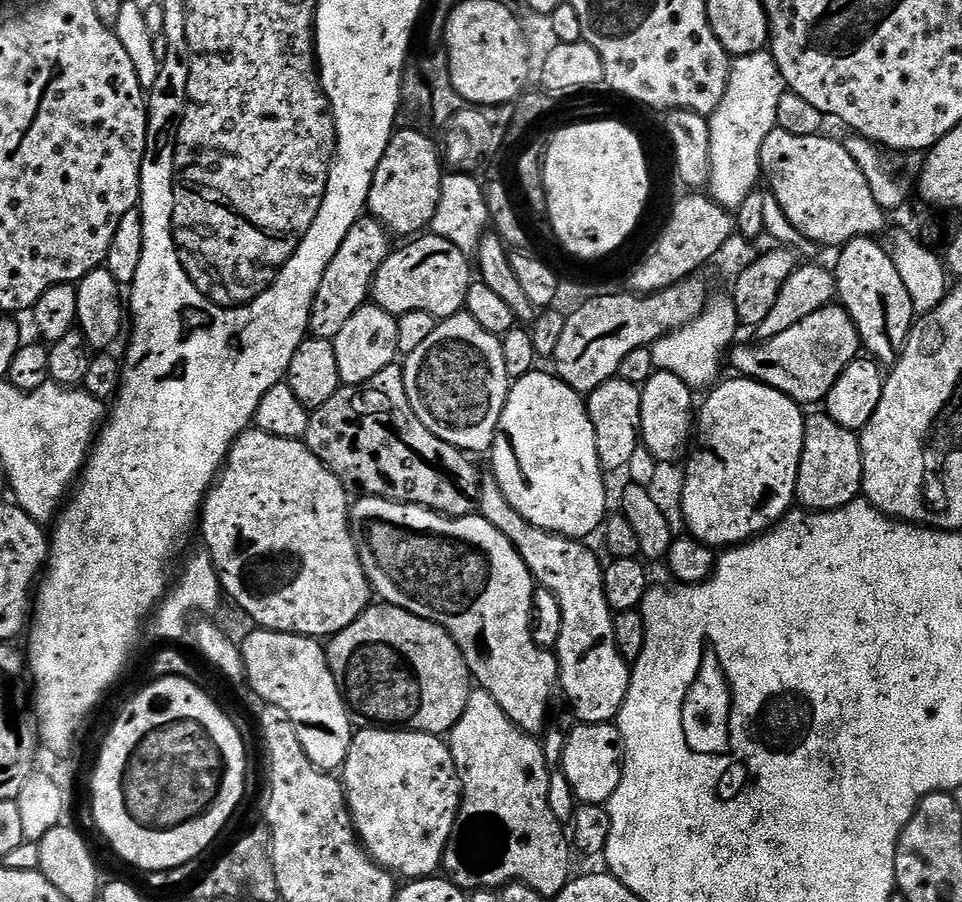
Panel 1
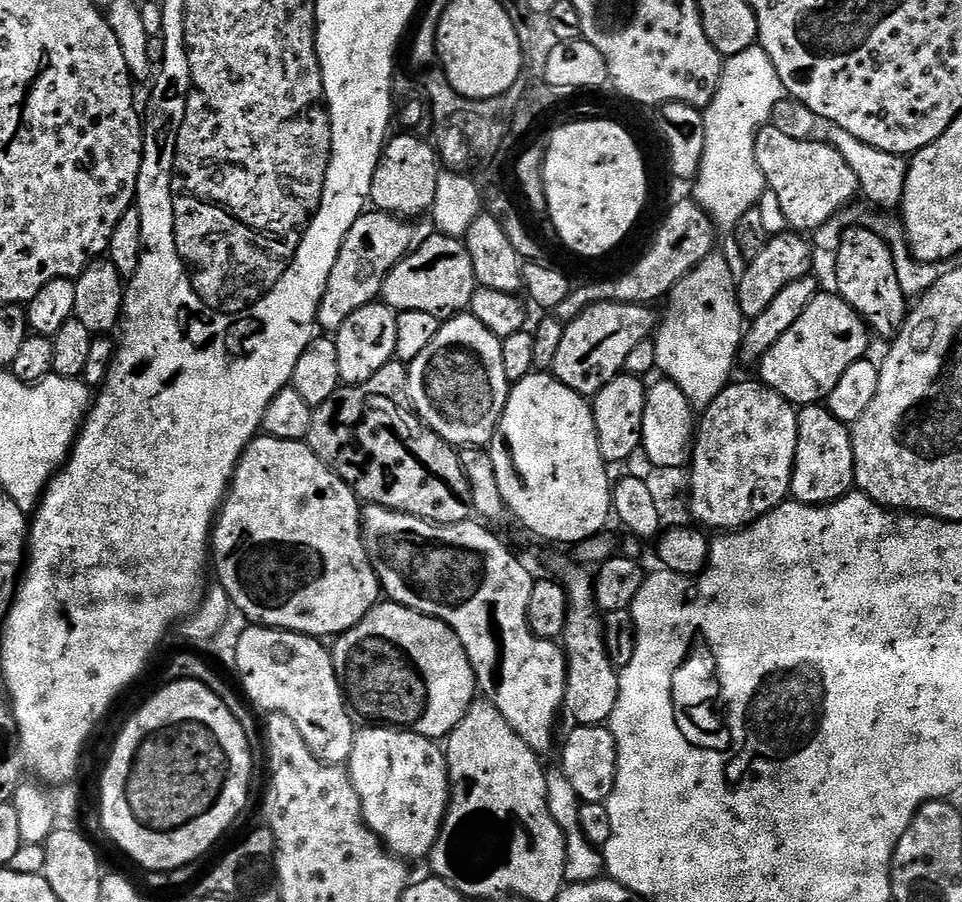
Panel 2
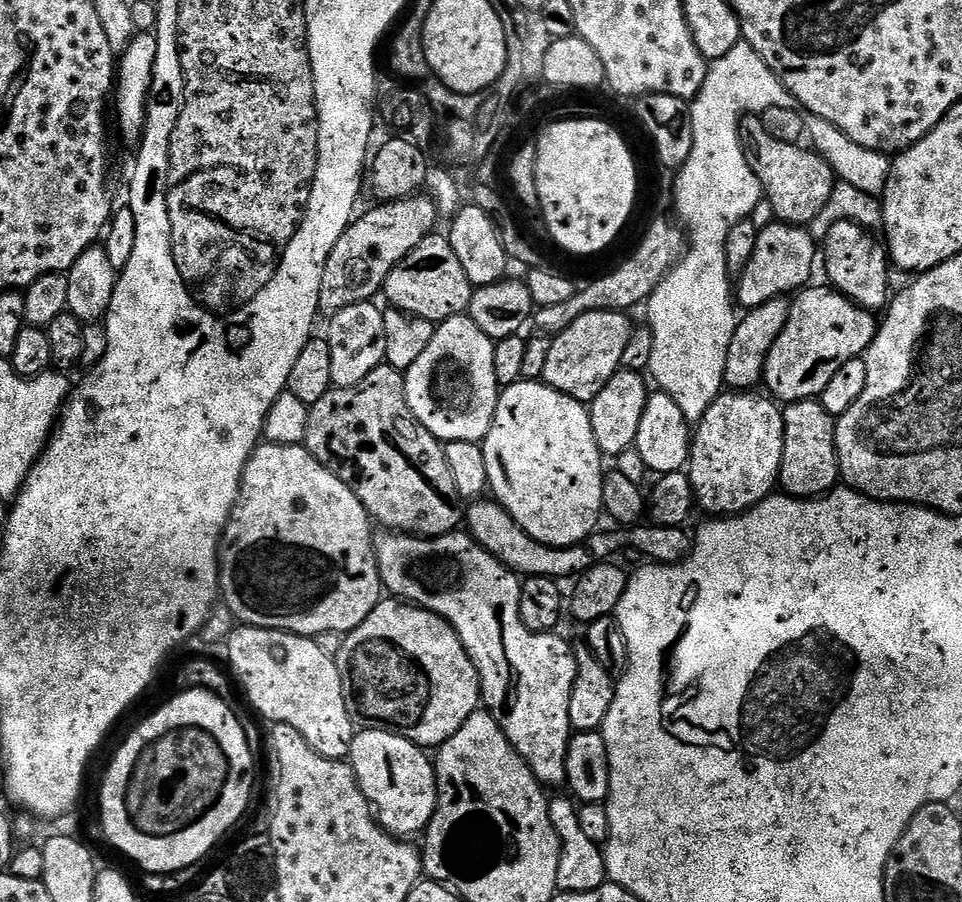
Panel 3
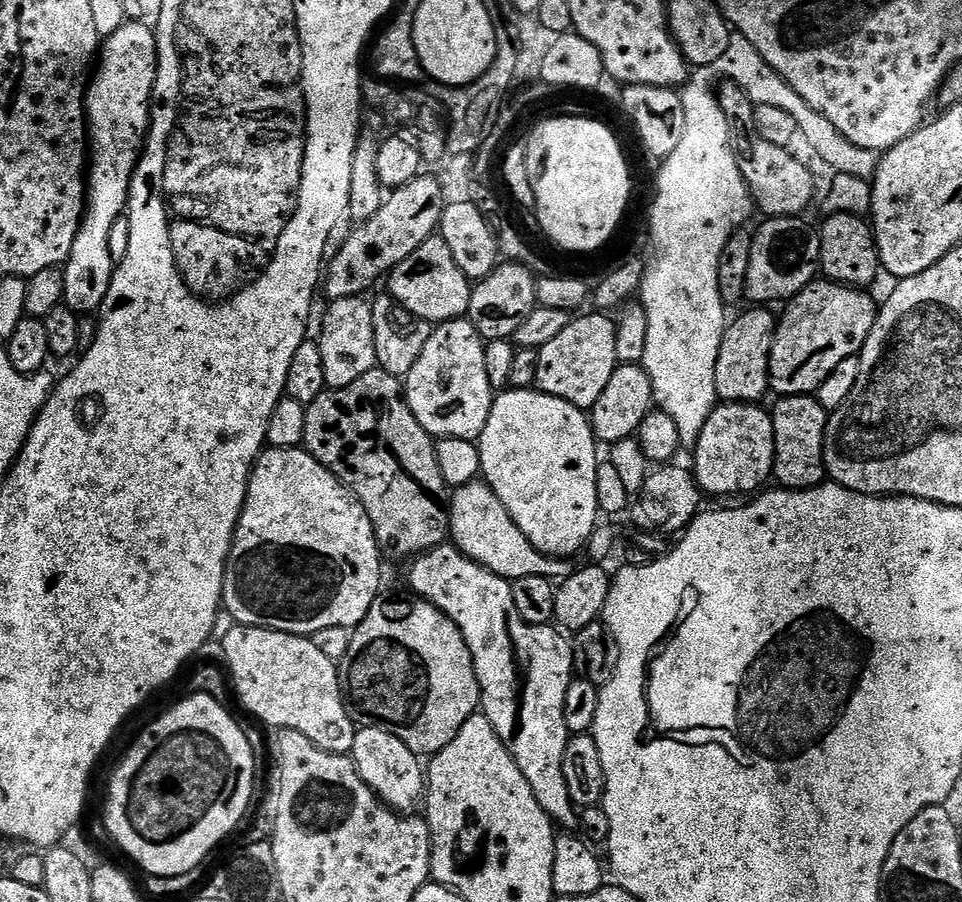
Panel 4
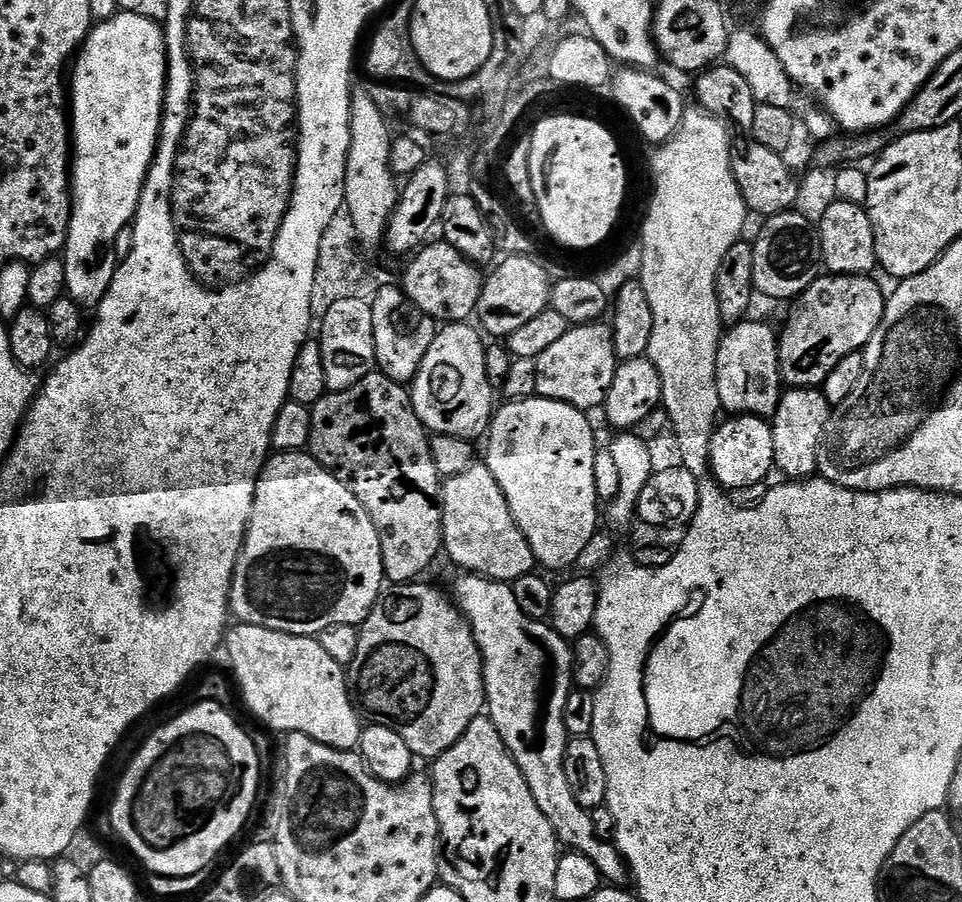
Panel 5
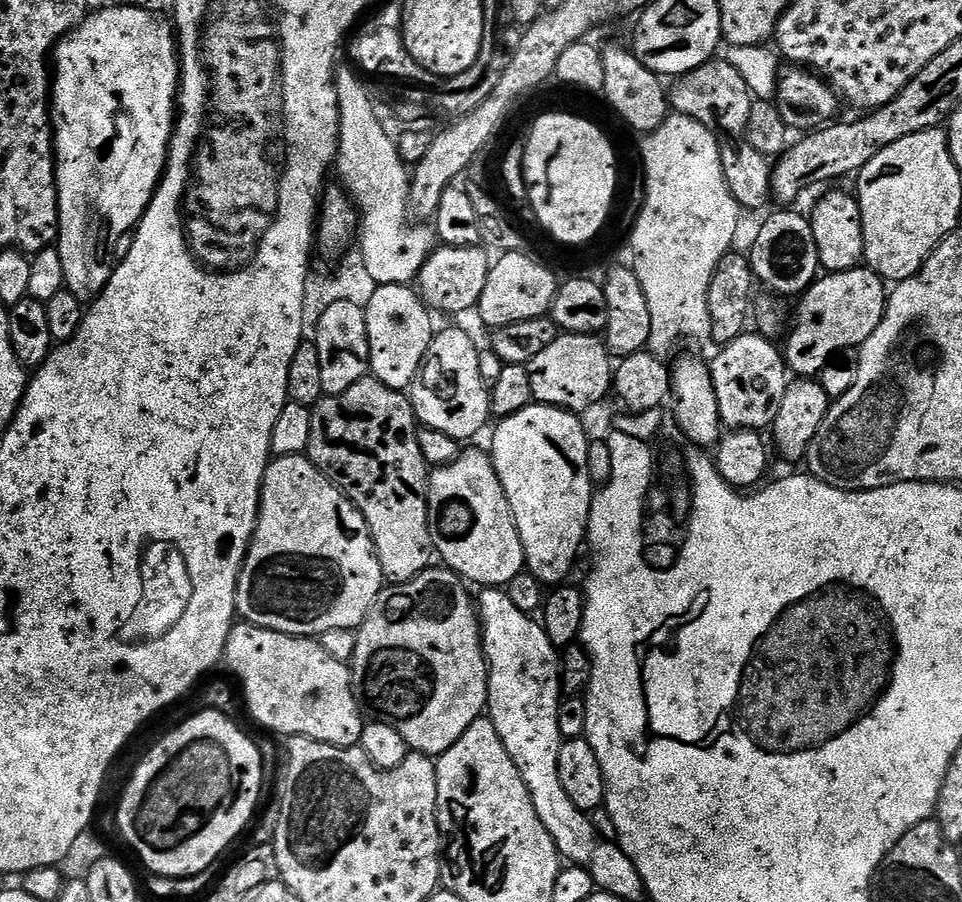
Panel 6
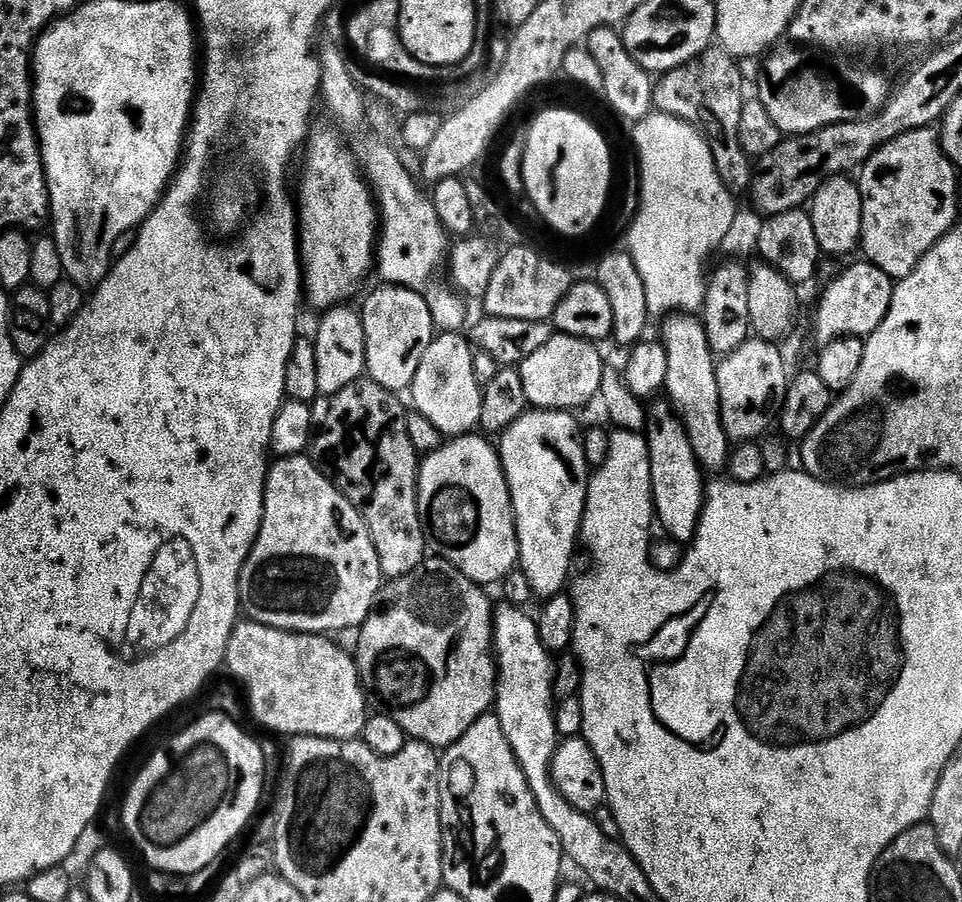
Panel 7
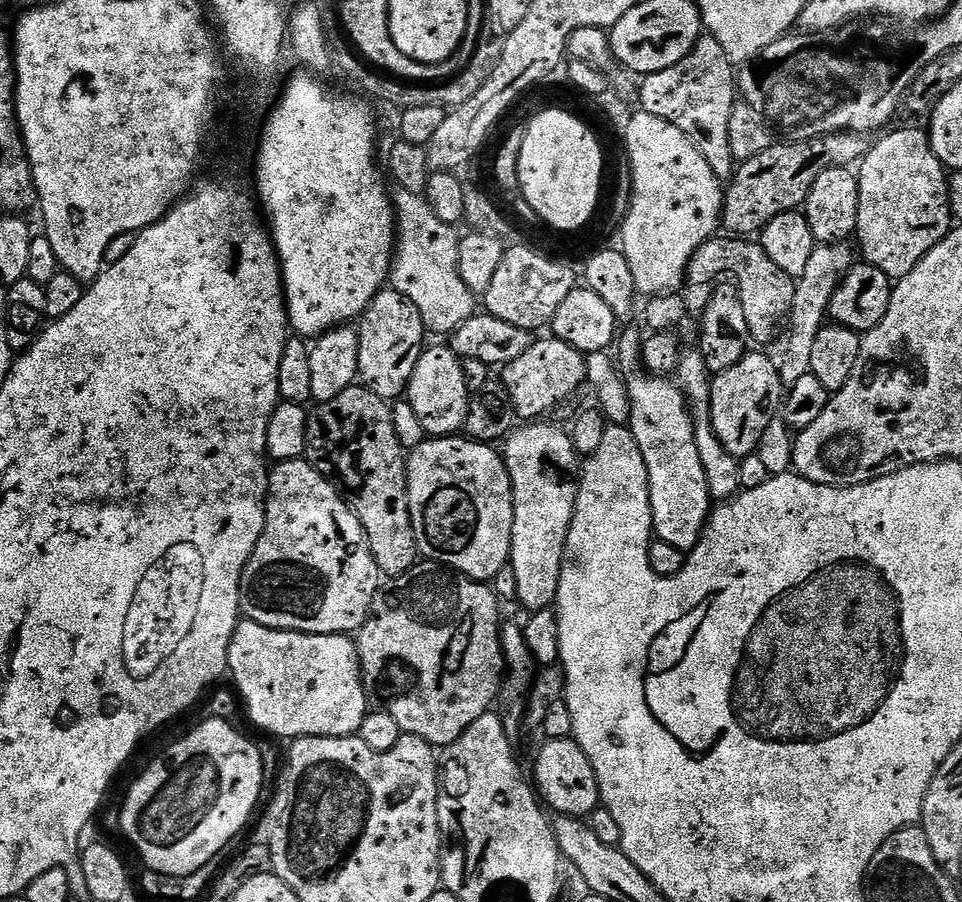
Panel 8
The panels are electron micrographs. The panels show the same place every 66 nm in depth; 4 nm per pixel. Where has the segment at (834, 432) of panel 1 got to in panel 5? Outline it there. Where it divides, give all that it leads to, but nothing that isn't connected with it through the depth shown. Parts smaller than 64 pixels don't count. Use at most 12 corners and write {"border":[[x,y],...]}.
{"border":[[788,388],[770,417],[774,468],[817,475],[830,405],[820,388]]}

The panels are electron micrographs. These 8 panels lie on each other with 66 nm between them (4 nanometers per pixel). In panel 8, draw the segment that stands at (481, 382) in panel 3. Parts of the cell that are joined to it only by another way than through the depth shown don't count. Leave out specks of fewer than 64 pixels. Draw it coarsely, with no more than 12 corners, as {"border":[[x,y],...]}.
{"border":[[448,346],[425,347],[406,403],[432,438],[459,433],[470,393]]}

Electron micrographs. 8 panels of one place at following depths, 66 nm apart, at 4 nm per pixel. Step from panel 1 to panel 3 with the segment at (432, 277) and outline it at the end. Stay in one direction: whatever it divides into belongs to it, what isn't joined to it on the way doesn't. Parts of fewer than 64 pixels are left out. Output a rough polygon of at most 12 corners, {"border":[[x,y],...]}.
{"border":[[447,235],[422,241],[386,278],[399,312],[465,315],[473,291]]}

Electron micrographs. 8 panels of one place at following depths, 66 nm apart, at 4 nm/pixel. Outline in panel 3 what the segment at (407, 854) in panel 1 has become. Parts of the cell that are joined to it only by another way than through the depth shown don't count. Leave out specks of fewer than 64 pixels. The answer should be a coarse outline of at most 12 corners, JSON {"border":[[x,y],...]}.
{"border":[[364,728],[350,763],[376,819],[416,838],[436,809],[436,766]]}

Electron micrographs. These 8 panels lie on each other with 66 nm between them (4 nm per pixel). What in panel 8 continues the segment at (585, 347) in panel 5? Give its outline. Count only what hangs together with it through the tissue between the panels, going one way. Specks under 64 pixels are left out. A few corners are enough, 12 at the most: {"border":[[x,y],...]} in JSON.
{"border":[[537,339],[502,379],[532,422],[587,381],[585,353]]}

